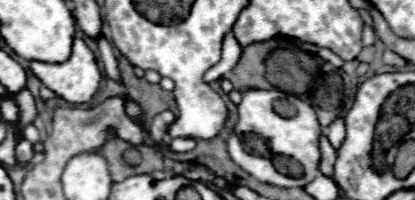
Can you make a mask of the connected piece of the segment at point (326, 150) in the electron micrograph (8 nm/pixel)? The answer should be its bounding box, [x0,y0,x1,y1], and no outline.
[319,134,335,176]

